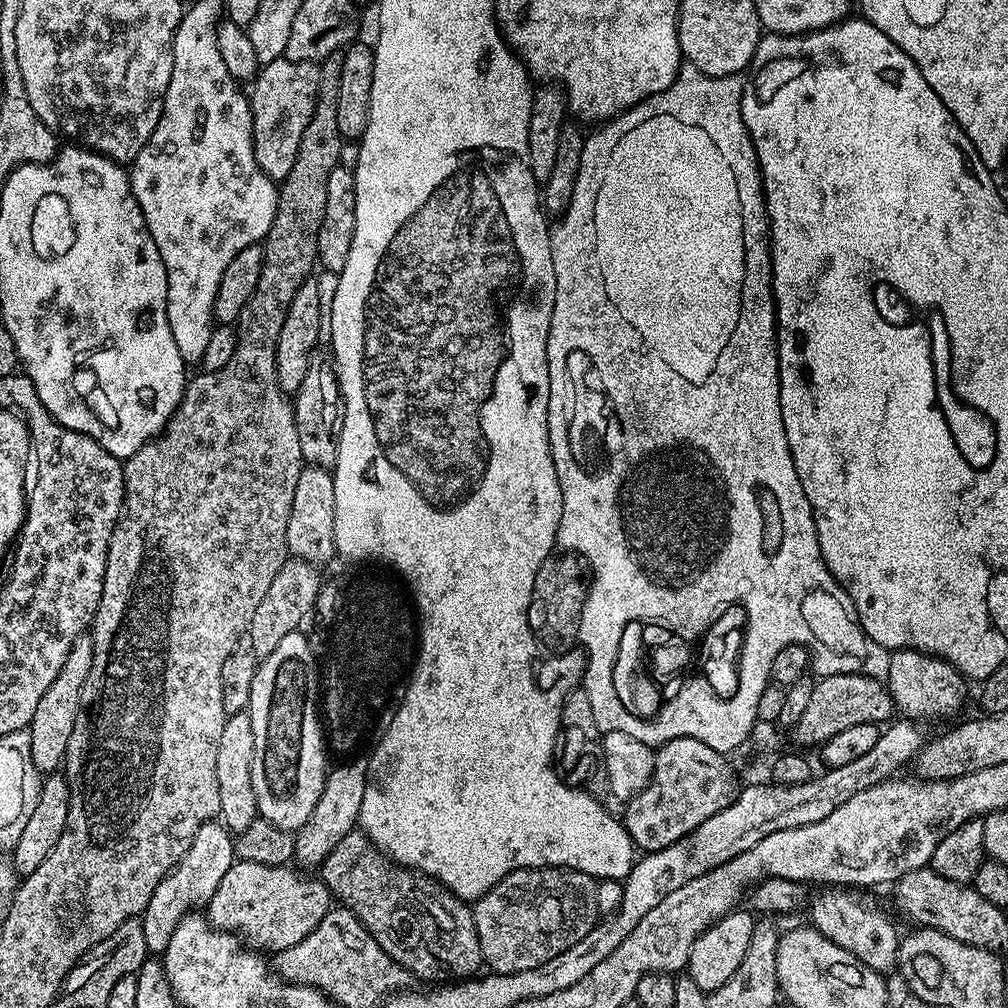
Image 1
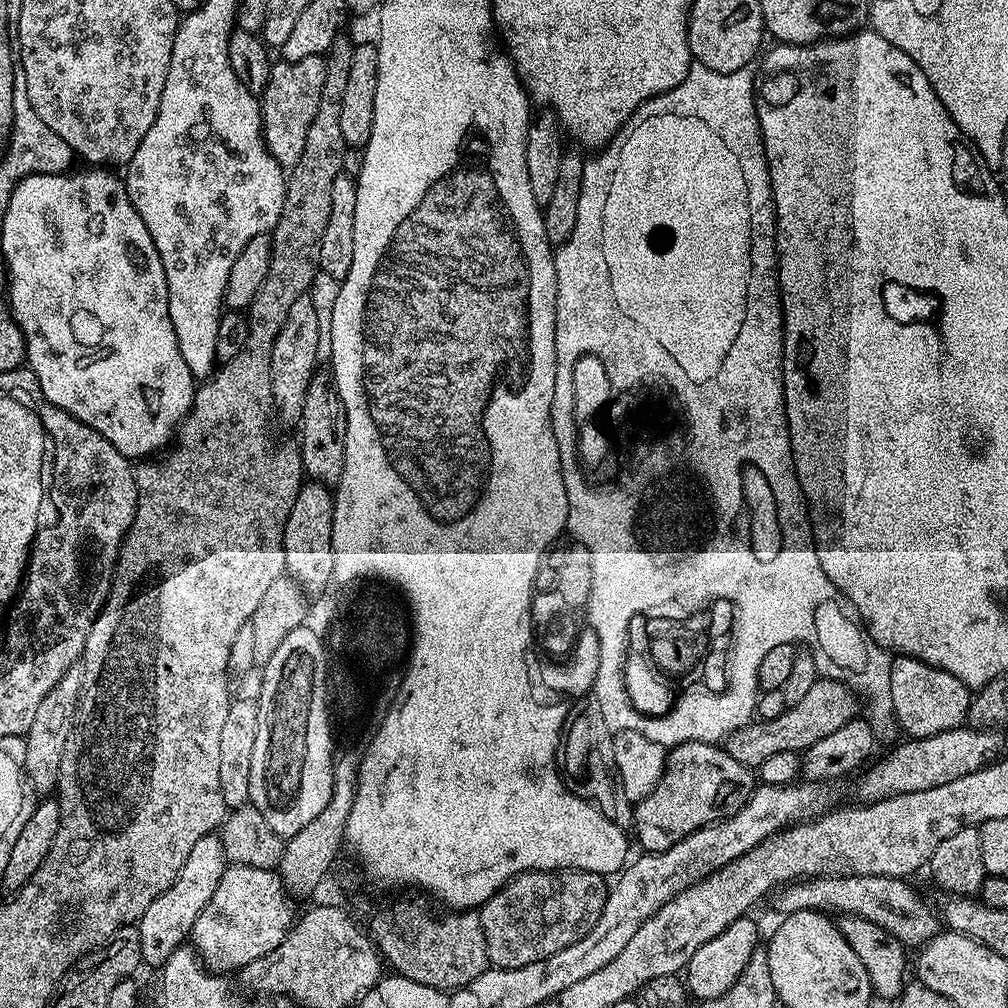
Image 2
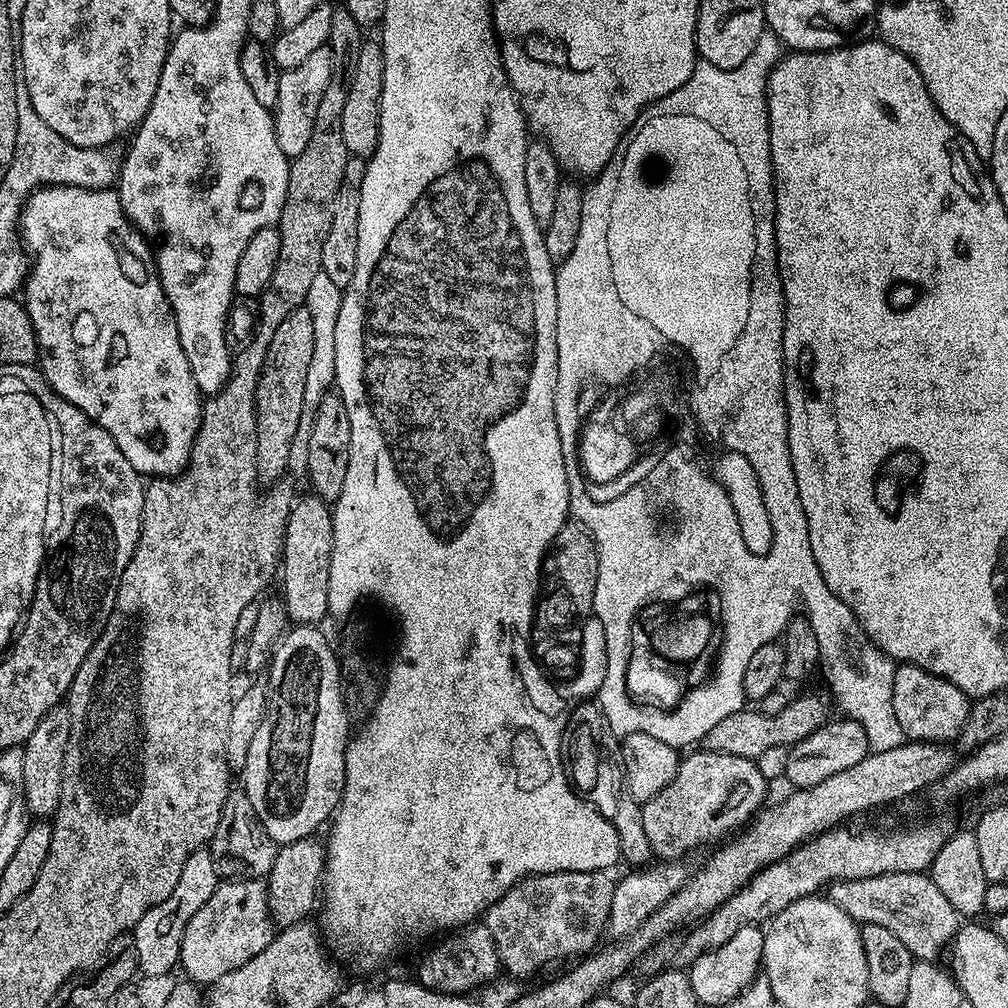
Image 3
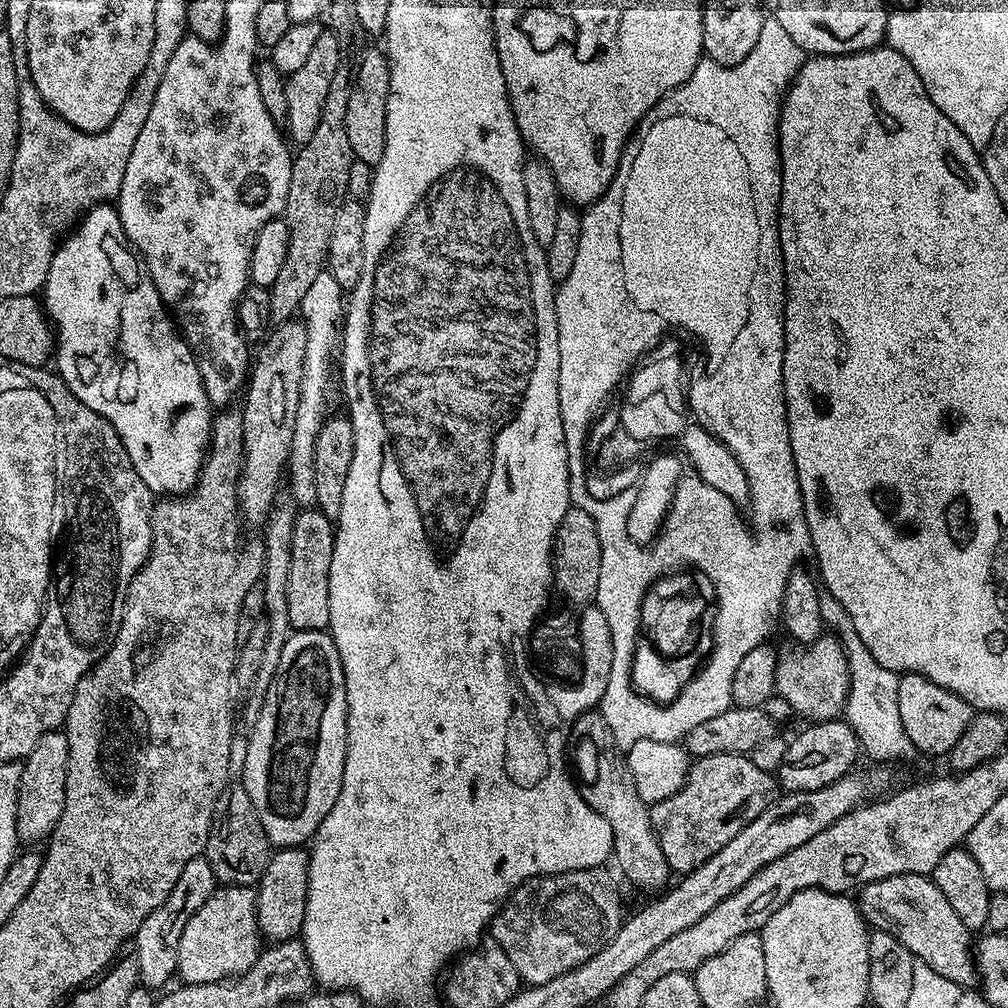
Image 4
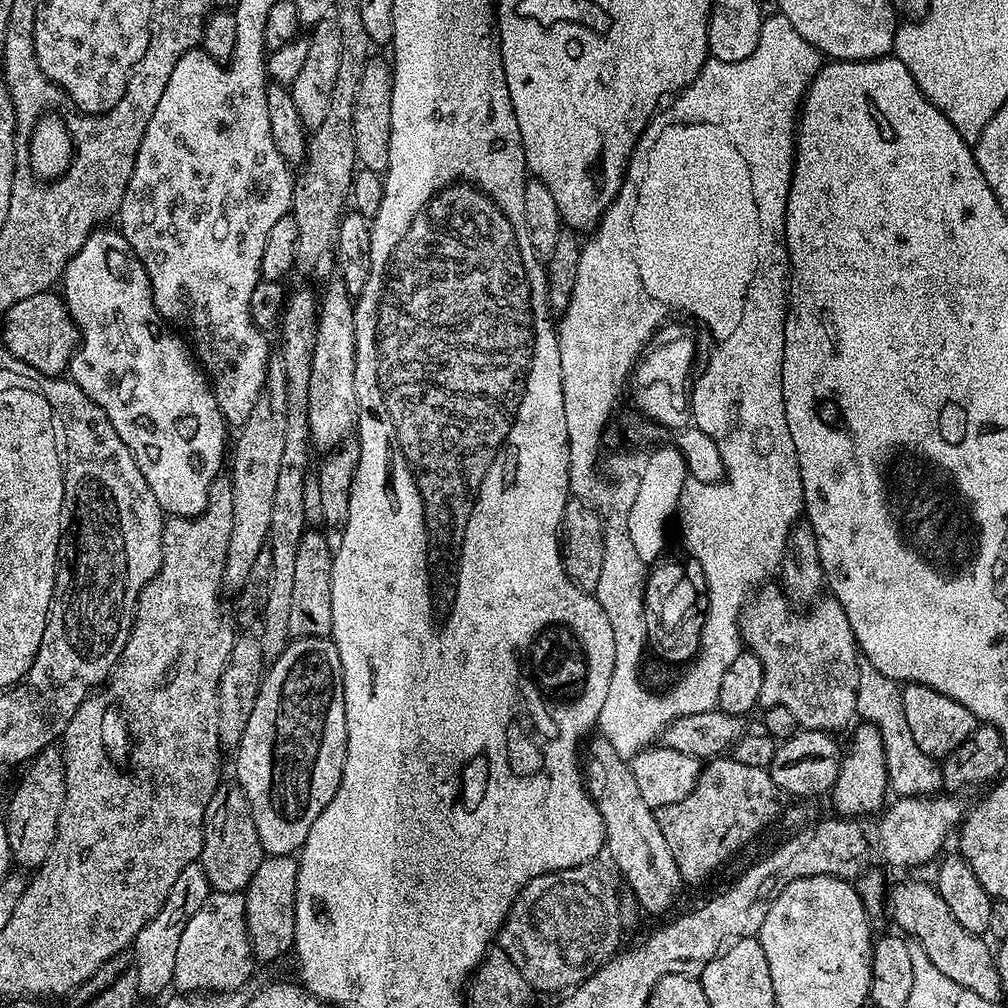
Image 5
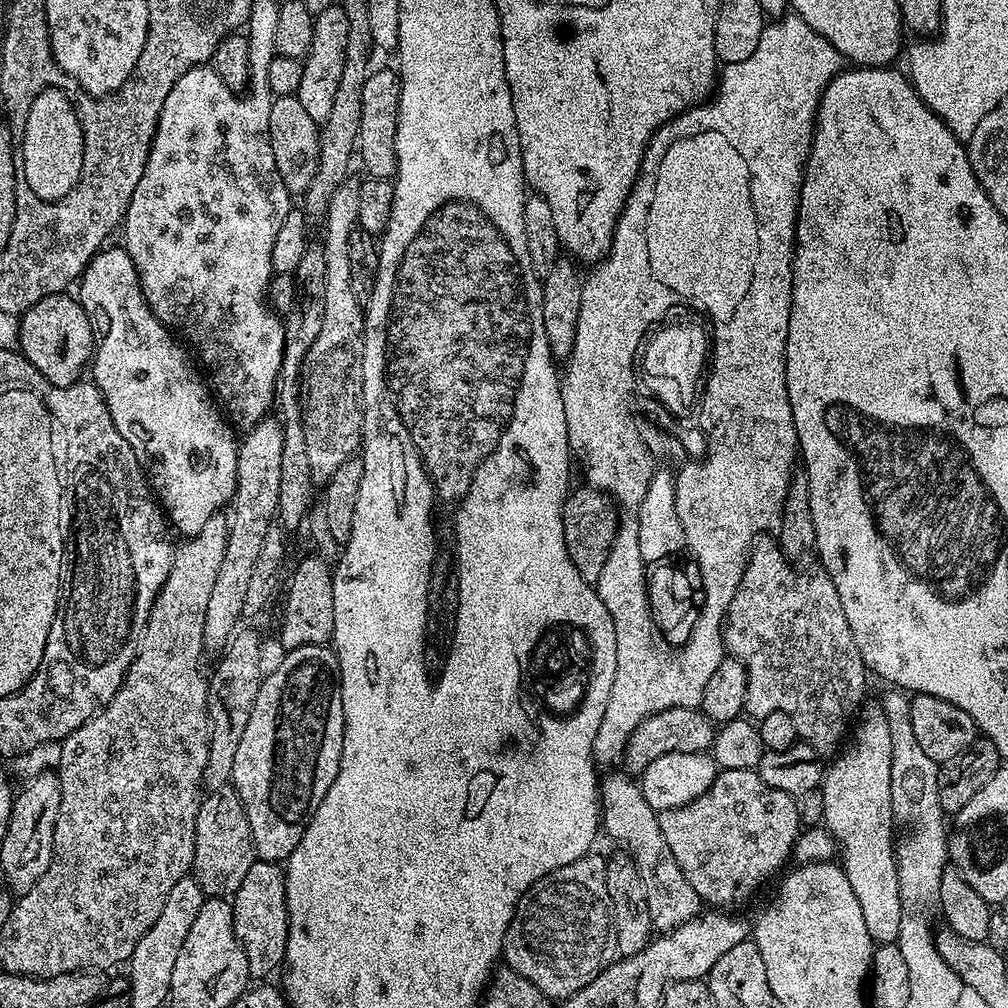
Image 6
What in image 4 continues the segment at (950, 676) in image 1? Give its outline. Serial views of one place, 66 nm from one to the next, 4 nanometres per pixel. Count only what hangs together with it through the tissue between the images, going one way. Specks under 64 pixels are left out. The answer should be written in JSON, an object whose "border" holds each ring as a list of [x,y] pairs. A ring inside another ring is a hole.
{"border":[[[906,672],[898,682],[898,718],[906,729],[906,738],[915,746],[917,753],[928,756],[947,757],[949,750],[962,738],[966,726],[970,726],[974,709],[964,699],[942,686],[930,682],[930,678]]]}

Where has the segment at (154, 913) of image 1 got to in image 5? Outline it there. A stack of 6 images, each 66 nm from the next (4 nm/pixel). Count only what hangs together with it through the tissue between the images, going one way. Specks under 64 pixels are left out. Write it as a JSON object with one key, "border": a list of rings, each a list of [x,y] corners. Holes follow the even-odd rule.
{"border":[[[199,862],[186,866],[186,870],[178,874],[178,882],[170,886],[170,894],[166,898],[163,910],[146,926],[142,926],[142,930],[136,935],[134,955],[138,970],[138,993],[141,997],[160,998],[173,987],[174,958],[178,958],[178,938],[182,930],[186,930],[186,922],[190,922],[190,918],[198,911],[198,906],[206,902],[209,891],[208,879]]]}

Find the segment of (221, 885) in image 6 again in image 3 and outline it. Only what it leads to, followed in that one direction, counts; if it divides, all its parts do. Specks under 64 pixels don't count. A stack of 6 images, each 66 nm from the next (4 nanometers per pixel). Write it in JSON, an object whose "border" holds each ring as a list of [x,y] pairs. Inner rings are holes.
{"border":[[[243,790],[229,791],[210,841],[216,870],[224,878],[264,878],[274,866],[277,844],[266,834],[266,826],[254,814],[254,805]]]}

